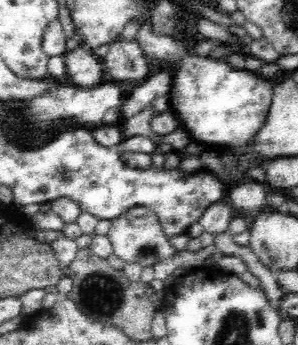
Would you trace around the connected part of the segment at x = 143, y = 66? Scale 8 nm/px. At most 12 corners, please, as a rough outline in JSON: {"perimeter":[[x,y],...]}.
{"perimeter":[[117,39],[102,60],[115,84],[149,77],[149,59],[135,41]]}

